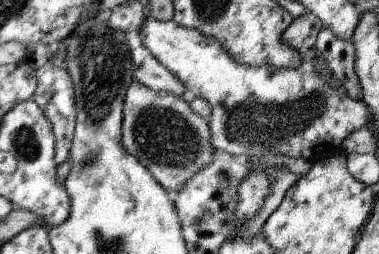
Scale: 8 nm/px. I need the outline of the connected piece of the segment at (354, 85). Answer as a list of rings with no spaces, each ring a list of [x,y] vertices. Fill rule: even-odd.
[[[322,26],[315,48],[323,54],[331,72],[353,96],[353,100],[362,100],[361,84],[355,74],[355,48],[352,40],[341,40],[329,28]]]

